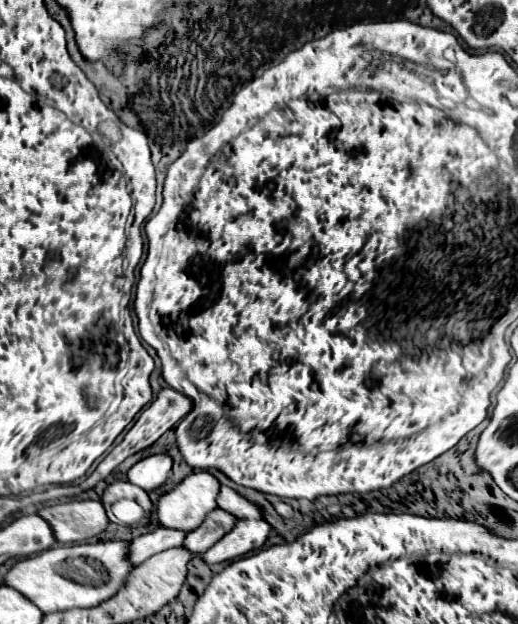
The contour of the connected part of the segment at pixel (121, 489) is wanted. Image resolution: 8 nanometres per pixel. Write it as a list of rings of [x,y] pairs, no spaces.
[[[115,481],[115,483],[111,483],[111,485],[103,491],[103,497],[101,497],[101,503],[103,503],[105,511],[107,511],[109,519],[113,517],[113,521],[117,521],[117,519],[115,519],[115,515],[111,513],[111,505],[113,505],[115,501],[119,501],[119,499],[133,499],[135,503],[139,503],[139,505],[143,507],[145,515],[149,515],[151,509],[153,509],[153,503],[151,503],[147,491],[139,489],[137,485],[133,485],[133,483],[129,483],[129,481]]]

